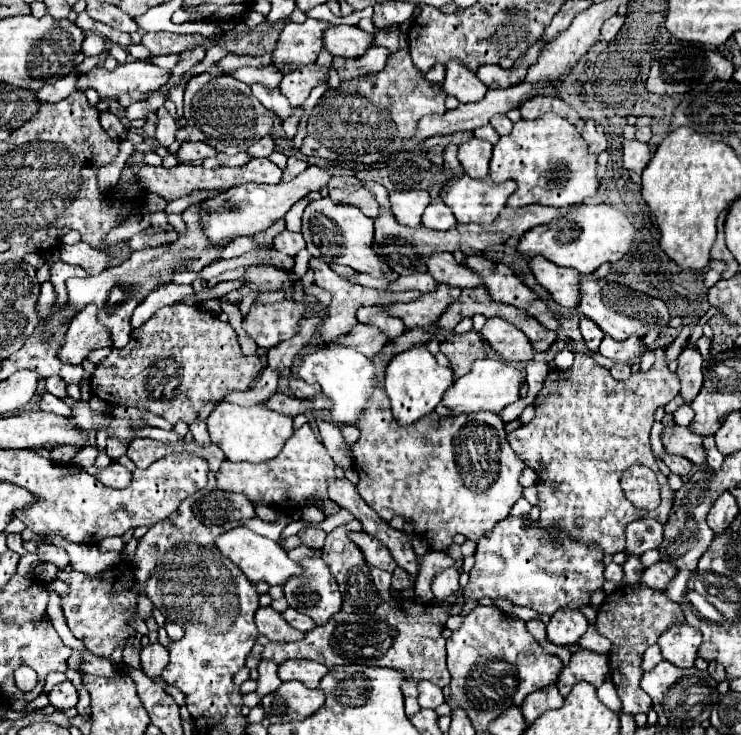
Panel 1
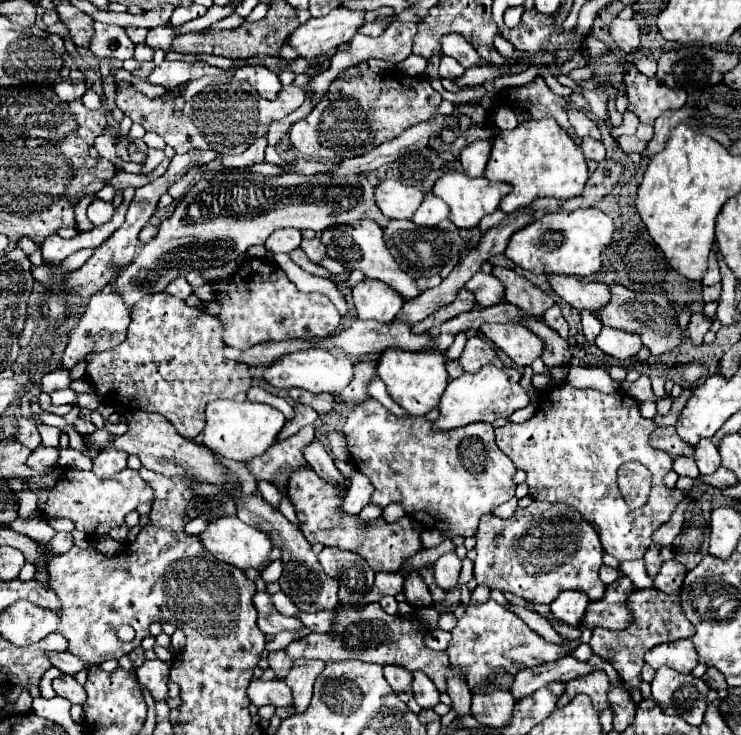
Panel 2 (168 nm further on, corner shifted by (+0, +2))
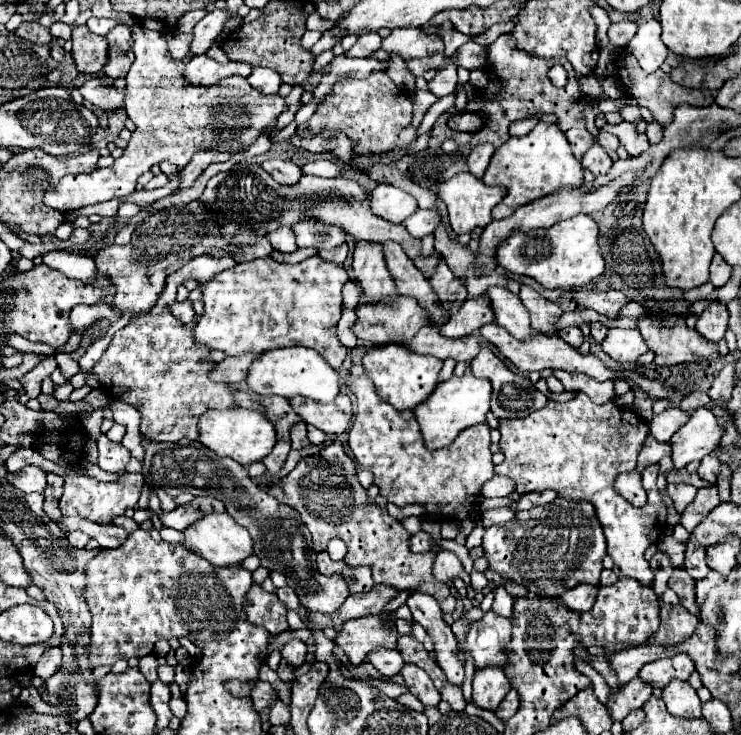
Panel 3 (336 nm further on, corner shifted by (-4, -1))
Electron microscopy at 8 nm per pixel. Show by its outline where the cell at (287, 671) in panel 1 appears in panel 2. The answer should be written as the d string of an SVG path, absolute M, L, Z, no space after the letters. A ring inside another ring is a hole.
M300 660L292 666L290 674L284 678L284 682L290 686L292 696L294 696L294 714L300 714L308 708L310 698L312 698L312 686L314 680L320 676L324 670L322 660Z

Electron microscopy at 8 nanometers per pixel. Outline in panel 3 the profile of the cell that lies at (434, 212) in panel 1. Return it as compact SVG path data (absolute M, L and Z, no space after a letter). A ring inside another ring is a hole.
M418 209L414 215L410 215L404 221L404 227L414 235L414 237L424 237L428 233L434 233L440 223L440 215L436 209Z

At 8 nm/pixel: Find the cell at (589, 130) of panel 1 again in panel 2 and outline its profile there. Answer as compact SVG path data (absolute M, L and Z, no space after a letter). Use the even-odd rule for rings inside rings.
M584 138L580 148L582 148L582 152L584 152L586 160L596 160L596 162L600 162L600 160L604 160L604 158L606 158L604 144L602 144L602 142L598 142L598 140L594 140L594 138Z

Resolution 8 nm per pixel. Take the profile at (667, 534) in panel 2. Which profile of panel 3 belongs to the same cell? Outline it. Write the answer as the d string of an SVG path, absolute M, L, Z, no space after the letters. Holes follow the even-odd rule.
M716 487L698 489L694 501L686 507L686 511L680 513L680 525L682 525L688 533L692 533L692 531L696 529L696 525L698 525L716 505L720 505Z

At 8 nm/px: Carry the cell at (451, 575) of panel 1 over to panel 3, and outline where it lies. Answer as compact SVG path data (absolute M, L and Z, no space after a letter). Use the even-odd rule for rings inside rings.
M438 551L436 561L434 561L434 577L442 583L450 583L458 577L468 581L468 573L464 571L460 559L450 551Z

